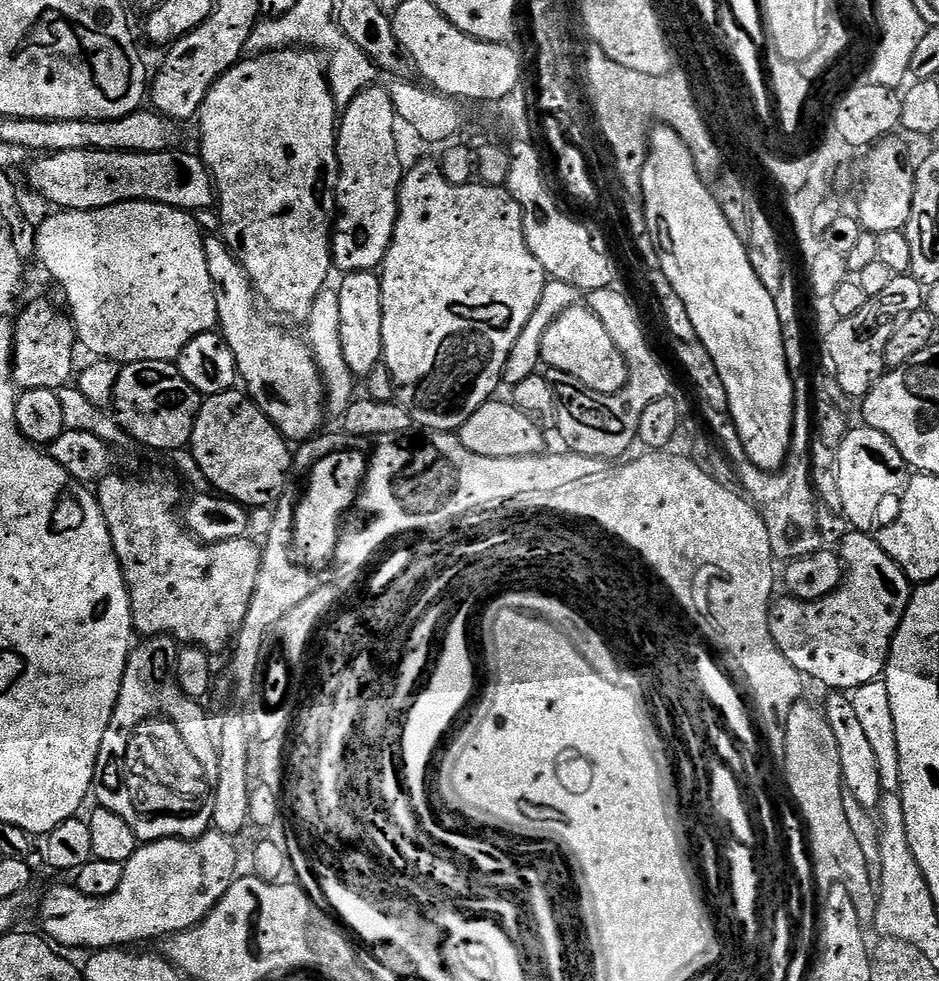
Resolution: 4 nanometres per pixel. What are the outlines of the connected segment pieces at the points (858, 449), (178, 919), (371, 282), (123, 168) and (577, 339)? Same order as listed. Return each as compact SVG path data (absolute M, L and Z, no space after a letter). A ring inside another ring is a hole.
M867 426L859 427L849 427L841 445L835 450L839 493L842 494L841 513L855 531L871 533L877 527L880 507L892 495L895 497L903 493L910 479L910 469L886 434Z
M209 830L194 840L153 840L145 843L137 847L135 854L124 865L118 890L106 898L90 898L74 886L50 889L40 904L39 931L61 949L92 948L88 950L116 950L121 946L139 945L136 944L139 940L152 940L155 936L168 938L175 933L185 932L208 917L213 906L237 879L236 848L232 842L231 835Z
M375 271L350 272L336 288L341 318L343 357L356 378L367 378L382 364L382 286Z
M180 151L54 152L27 165L26 184L44 195L57 209L94 210L131 200L150 200L188 213L212 208L217 203L217 191L211 173L199 155Z
M577 302L567 308L554 322L550 330L542 334L540 358L556 372L565 372L577 385L597 391L598 394L610 396L621 392L628 382L628 363L622 358L614 338L606 334L606 326L583 303ZM573 376L573 377L572 377Z

